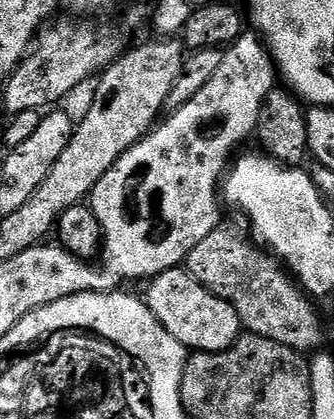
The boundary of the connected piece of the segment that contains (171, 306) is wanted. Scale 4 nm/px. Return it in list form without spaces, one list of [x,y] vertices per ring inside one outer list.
[[[172,267],[162,275],[154,275],[148,287],[147,302],[151,313],[155,313],[163,327],[186,349],[225,351],[243,334],[237,310],[207,290],[188,269]]]

